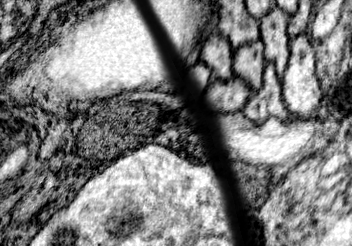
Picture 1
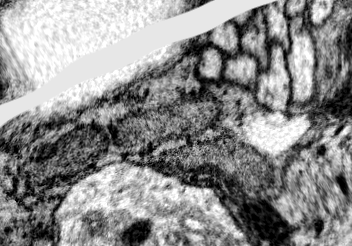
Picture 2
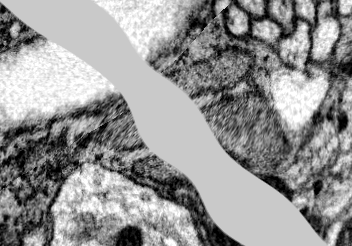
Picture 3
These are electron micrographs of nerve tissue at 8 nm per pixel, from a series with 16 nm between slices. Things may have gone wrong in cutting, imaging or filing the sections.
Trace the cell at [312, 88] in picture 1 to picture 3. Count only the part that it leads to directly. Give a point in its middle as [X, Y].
[326, 35]

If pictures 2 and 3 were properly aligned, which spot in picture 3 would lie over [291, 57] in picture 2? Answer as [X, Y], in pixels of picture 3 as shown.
[317, 33]

